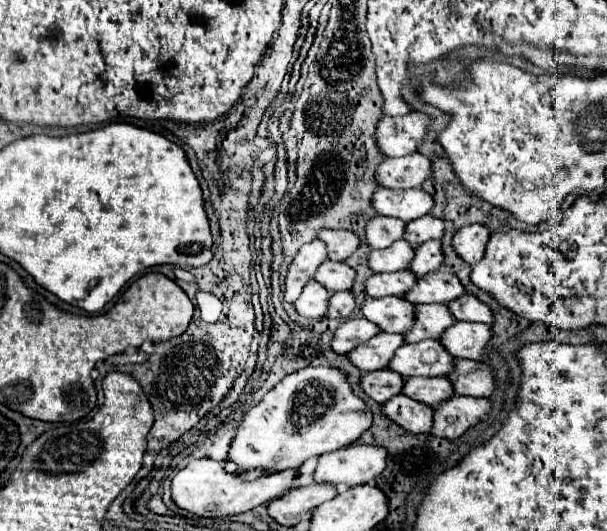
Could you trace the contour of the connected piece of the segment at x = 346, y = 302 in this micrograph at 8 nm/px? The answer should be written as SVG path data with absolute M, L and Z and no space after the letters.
M348 290L336 292L334 296L330 296L330 306L328 306L324 318L348 318L348 316L352 316L354 308L356 308L356 302L354 302L352 292L348 292Z

